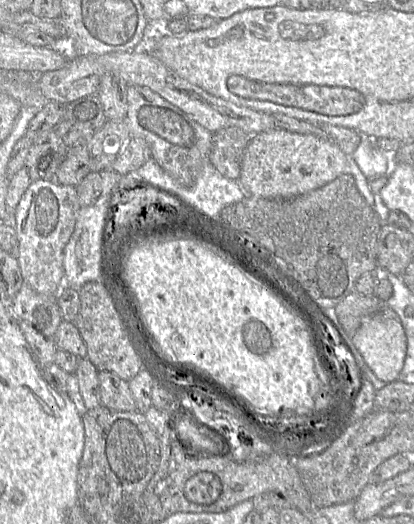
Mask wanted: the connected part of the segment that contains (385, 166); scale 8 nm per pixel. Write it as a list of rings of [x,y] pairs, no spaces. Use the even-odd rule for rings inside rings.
[[[363,135],[352,156],[369,180],[380,176],[389,177],[397,163],[391,155],[377,147],[372,138]]]

